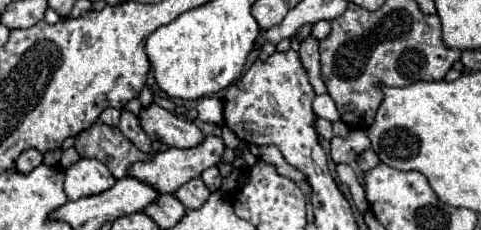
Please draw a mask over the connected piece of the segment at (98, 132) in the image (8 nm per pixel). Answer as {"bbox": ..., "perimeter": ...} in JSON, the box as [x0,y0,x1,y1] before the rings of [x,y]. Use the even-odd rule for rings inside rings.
{"bbox":[74,123,152,179],"perimeter":[[[94,123],[74,137],[74,147],[80,157],[94,157],[102,161],[116,179],[126,177],[128,167],[136,161],[148,161],[152,155],[138,151],[118,127]]]}

